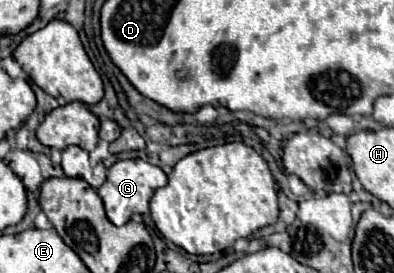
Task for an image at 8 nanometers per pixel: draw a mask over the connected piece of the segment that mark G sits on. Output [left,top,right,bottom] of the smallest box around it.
[97,159,167,225]

